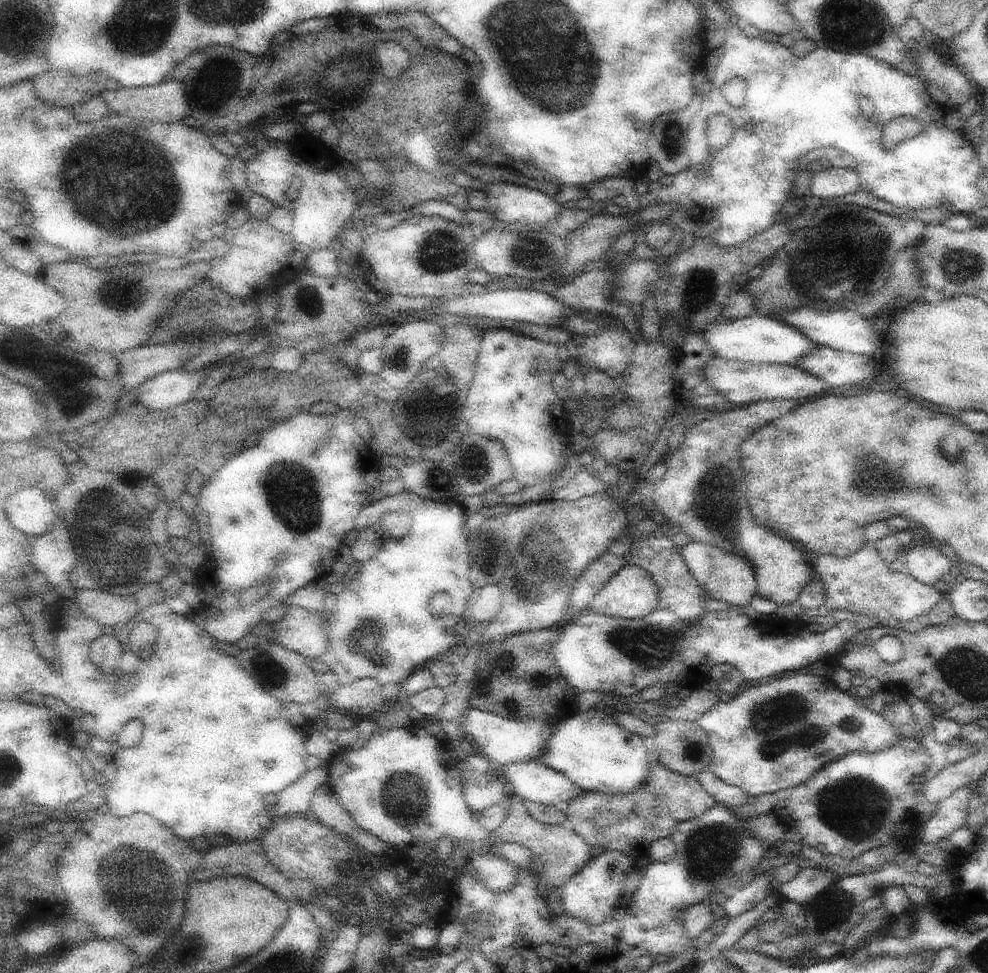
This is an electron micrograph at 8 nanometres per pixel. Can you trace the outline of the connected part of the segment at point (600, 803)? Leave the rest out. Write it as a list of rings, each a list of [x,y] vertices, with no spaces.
[[[649,744],[649,748],[652,752],[652,759],[650,760],[650,768],[649,768],[649,778],[645,780],[645,783],[636,790],[633,790],[629,793],[624,793],[621,795],[611,795],[610,793],[603,792],[594,792],[594,791],[584,791],[582,790],[581,795],[577,796],[577,799],[574,802],[570,803],[567,811],[565,812],[565,816],[567,818],[567,823],[570,825],[574,832],[578,833],[578,836],[581,836],[586,844],[589,844],[590,847],[598,847],[604,851],[620,851],[621,853],[627,854],[630,858],[635,862],[640,858],[643,854],[648,854],[649,846],[659,838],[669,837],[672,832],[674,832],[674,828],[677,827],[678,823],[684,822],[685,820],[690,820],[693,818],[698,818],[702,816],[707,810],[710,810],[716,804],[716,800],[704,790],[704,787],[700,784],[700,781],[692,776],[686,776],[674,771],[671,771],[669,768],[666,768],[663,764],[660,764],[658,760],[655,759],[655,753]]]

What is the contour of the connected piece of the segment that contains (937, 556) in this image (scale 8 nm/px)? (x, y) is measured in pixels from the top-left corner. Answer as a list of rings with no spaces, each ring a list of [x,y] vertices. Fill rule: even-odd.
[[[922,546],[914,550],[906,550],[903,557],[905,569],[918,581],[933,585],[948,571],[956,571],[956,564],[942,556],[938,548]]]

